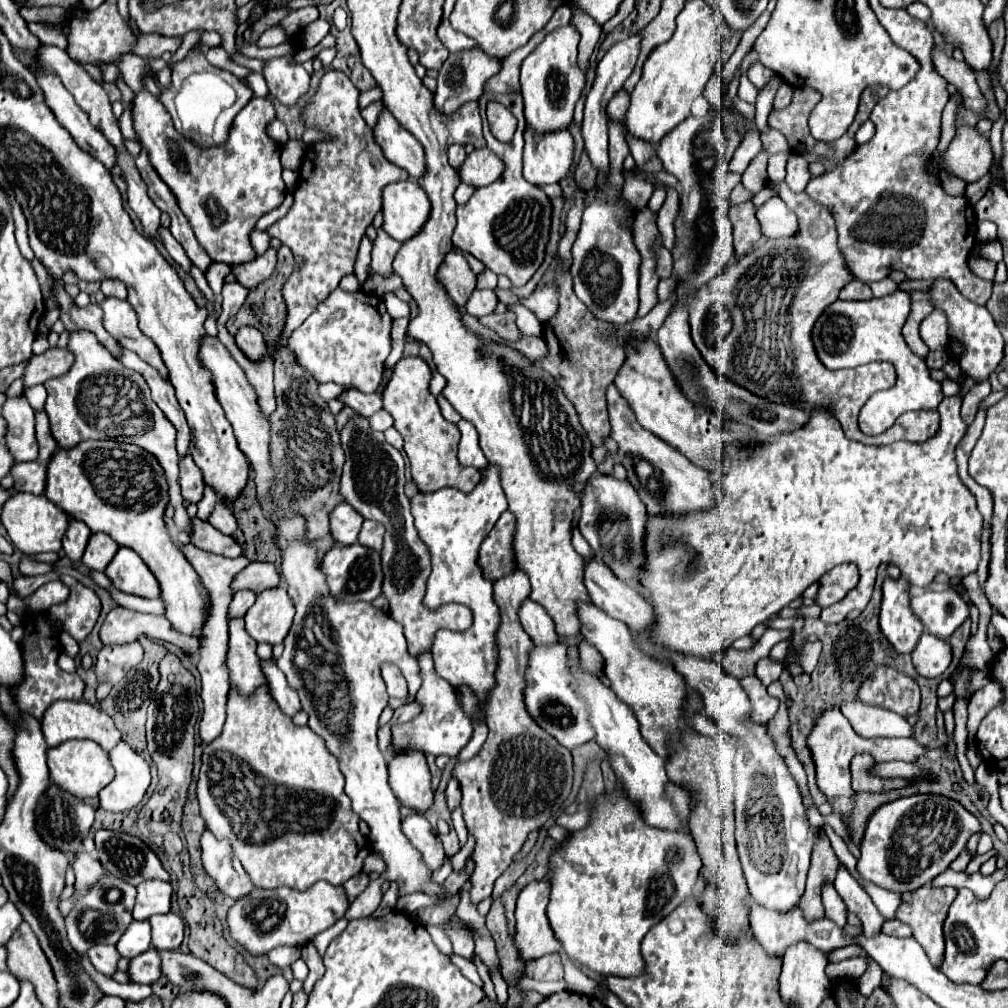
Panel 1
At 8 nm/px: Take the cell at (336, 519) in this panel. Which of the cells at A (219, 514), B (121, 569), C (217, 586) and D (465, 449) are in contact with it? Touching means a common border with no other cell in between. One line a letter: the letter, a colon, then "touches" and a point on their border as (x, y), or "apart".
A: apart
B: apart
C: apart
D: apart

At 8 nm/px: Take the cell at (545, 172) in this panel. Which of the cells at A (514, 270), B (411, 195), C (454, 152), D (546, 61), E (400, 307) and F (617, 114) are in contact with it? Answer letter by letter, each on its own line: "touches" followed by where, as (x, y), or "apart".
A: touches (522, 163)
B: apart
C: apart
D: touches (544, 134)
E: apart
F: apart

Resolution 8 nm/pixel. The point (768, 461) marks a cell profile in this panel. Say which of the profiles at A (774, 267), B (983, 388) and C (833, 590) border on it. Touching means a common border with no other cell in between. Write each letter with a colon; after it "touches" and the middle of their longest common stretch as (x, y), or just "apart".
A: touches (873, 444)
B: touches (960, 412)
C: touches (851, 590)

